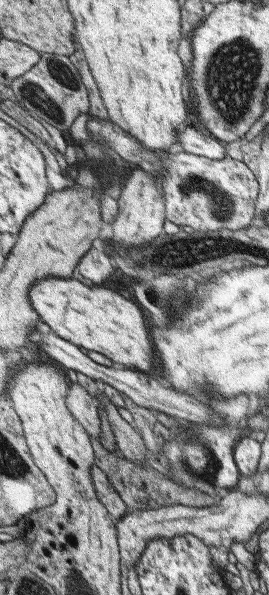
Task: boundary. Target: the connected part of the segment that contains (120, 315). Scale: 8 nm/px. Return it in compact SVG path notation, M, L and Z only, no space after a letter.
M51 277L32 287L31 303L42 315L43 326L87 350L98 351L121 367L153 373L160 353L152 341L142 307L114 289L88 287L82 281Z

